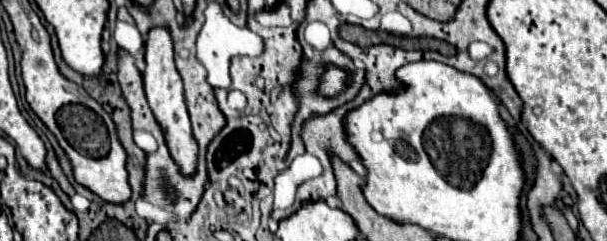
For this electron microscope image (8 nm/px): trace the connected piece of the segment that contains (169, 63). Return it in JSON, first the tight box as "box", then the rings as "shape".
{"box":[143,27,197,175],"shape":[[[151,27],[145,37],[145,71],[143,71],[143,89],[147,95],[147,101],[157,117],[157,121],[165,127],[167,145],[171,151],[171,157],[181,165],[183,173],[189,175],[195,171],[197,163],[197,145],[191,137],[191,123],[187,115],[187,105],[183,97],[183,81],[175,67],[173,59],[173,41],[167,27]]]}

